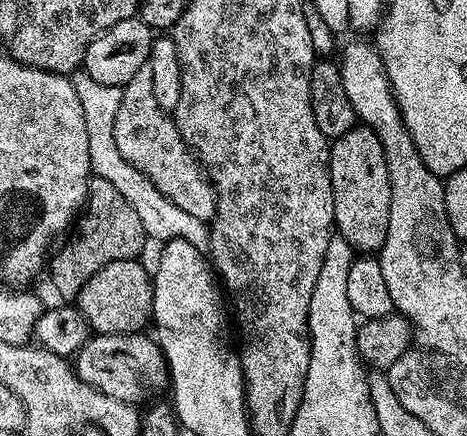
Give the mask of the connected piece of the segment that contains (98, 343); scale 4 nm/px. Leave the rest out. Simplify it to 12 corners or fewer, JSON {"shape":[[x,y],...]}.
{"shape":[[147,332],[97,333],[74,354],[91,389],[133,402],[168,381]]}

